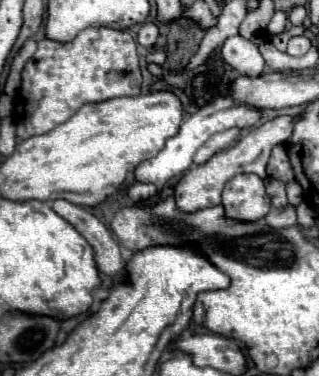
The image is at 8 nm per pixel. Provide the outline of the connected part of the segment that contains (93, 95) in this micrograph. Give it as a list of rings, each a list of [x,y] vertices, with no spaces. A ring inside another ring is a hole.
[[[86,28],[82,30],[72,42],[56,42],[50,38],[44,38],[38,42],[38,50],[34,56],[26,62],[22,70],[22,88],[16,96],[16,134],[20,140],[46,134],[54,126],[66,122],[80,106],[88,102],[104,102],[118,96],[138,96],[140,94],[140,64],[138,64],[138,52],[136,42],[128,31],[112,28]]]

